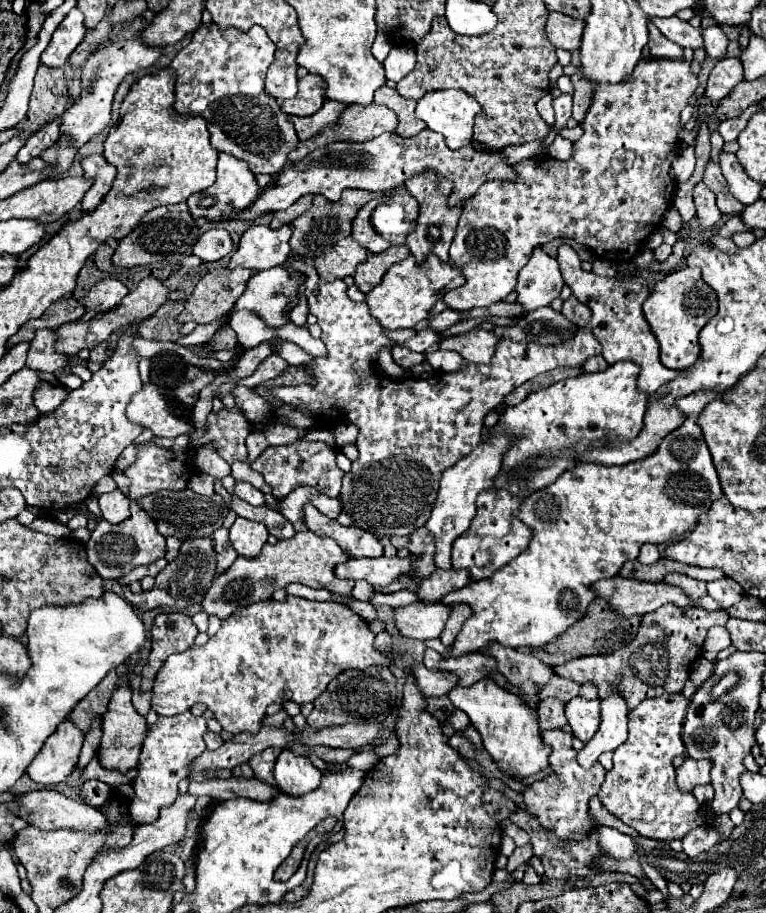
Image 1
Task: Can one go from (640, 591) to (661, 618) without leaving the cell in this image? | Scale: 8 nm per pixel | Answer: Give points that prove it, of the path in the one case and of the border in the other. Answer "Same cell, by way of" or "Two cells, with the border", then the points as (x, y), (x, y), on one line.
Two cells, with the border (643, 616), (668, 603), (673, 603), (676, 607), (680, 607), (683, 610), (702, 608), (706, 611), (719, 611), (723, 608)

